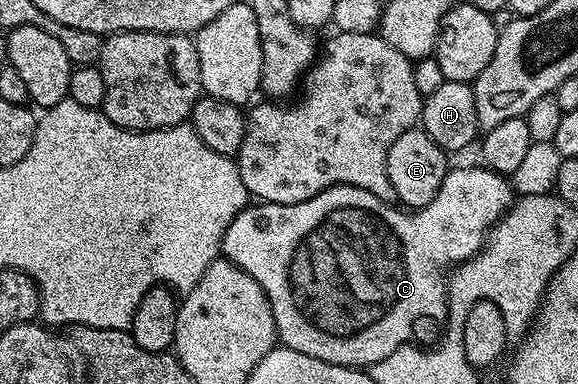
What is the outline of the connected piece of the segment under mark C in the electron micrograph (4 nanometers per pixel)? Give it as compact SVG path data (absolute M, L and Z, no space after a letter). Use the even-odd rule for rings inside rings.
M482 164L463 166L460 170L448 169L445 180L437 192L437 196L428 206L418 212L404 212L398 205L377 200L373 192L365 192L352 186L334 186L317 196L297 204L273 204L259 202L249 204L239 213L238 221L243 222L243 259L241 265L257 284L266 292L275 313L275 333L278 341L291 350L305 352L305 356L313 356L317 360L325 360L329 364L349 366L352 368L370 368L377 360L385 360L397 348L408 344L435 344L440 341L447 324L447 284L445 281L446 268L454 268L461 262L468 262L474 254L483 248L491 227L506 214L513 201L513 187L506 177L495 170L488 170Z

